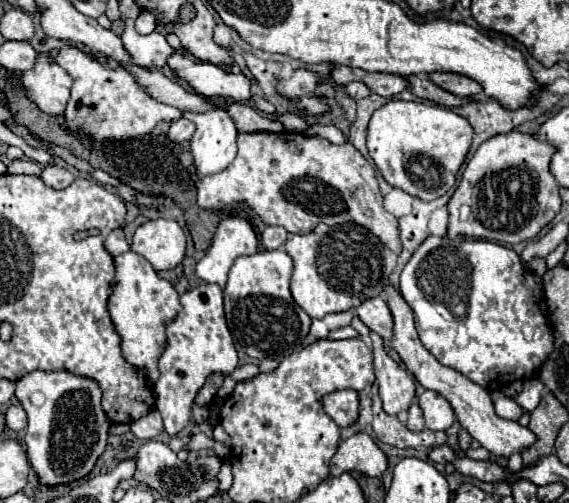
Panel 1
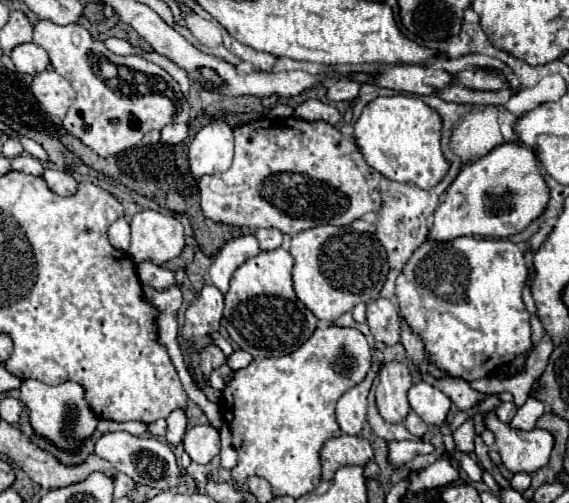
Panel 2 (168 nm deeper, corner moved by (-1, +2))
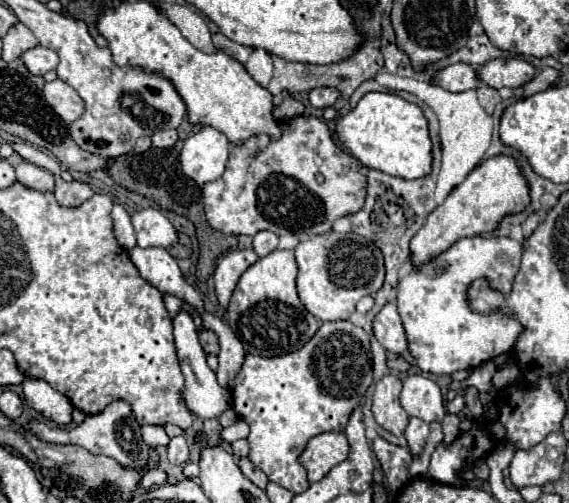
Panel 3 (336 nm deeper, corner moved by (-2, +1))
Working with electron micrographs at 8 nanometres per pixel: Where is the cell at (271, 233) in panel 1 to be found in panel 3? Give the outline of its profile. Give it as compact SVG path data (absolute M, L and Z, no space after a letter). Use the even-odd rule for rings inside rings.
M260 231L254 235L254 251L258 253L258 257L264 257L270 251L274 251L276 245L278 245L278 237L272 231Z

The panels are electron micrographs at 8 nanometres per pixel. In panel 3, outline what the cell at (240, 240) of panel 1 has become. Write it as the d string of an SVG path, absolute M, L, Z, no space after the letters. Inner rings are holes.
M234 249L218 259L216 271L214 271L214 285L216 285L218 303L222 307L228 307L230 295L232 295L240 275L256 261L258 261L258 255L254 249Z

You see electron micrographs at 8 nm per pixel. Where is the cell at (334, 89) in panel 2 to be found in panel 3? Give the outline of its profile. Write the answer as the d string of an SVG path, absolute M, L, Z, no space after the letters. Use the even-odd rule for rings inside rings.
M316 87L310 91L310 103L318 109L326 109L332 107L334 101L340 97L340 91L336 87Z

